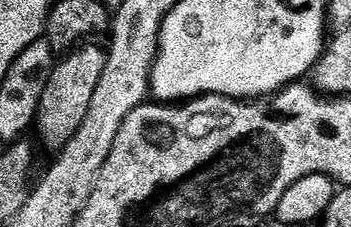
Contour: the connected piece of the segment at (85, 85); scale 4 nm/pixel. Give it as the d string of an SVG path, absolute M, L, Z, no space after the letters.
M81 44L70 52L66 58L62 57L57 63L57 67L51 72L51 80L47 80L47 88L43 92L43 100L37 109L37 121L35 130L41 133L41 138L53 149L53 152L64 150L65 145L79 132L83 120L87 120L87 110L91 108L91 96L95 96L95 88L99 88L101 73L105 67L107 57L106 51L93 44Z

